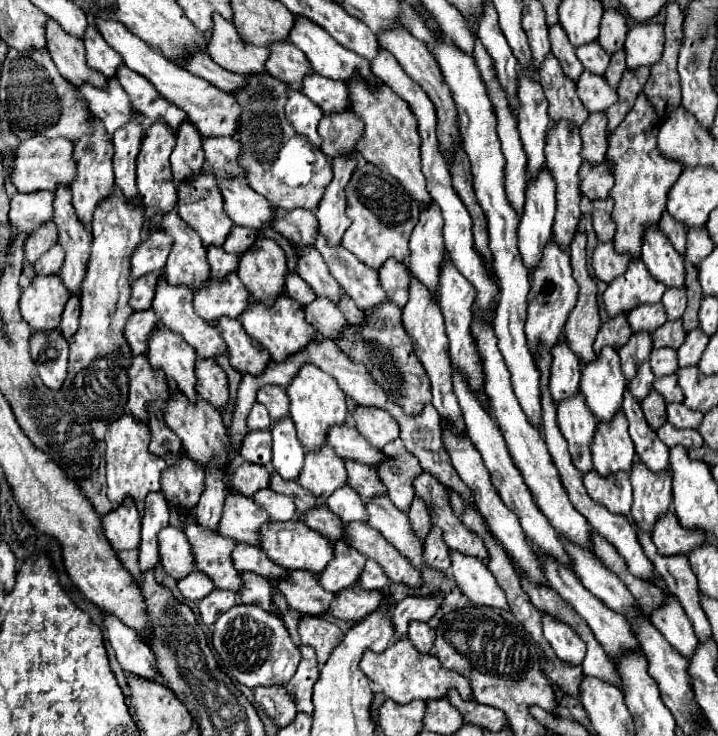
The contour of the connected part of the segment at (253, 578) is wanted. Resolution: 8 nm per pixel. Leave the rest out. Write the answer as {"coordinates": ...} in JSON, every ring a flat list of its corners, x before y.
{"coordinates":[[242,575,242,591,238,593,242,603,252,603,252,605,262,605,266,611,274,613,274,605,272,605,272,595,276,591,270,587,270,583,258,575]]}

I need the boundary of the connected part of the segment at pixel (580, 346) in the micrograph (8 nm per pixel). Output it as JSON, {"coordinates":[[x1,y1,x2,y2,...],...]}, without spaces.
{"coordinates":[[578,231,572,245,570,245,570,259,572,259,572,269,574,269,574,279,580,287,578,291,578,301,576,301,576,307,572,309,568,321,566,321,566,327,564,327,564,339,566,339,566,345,574,351,574,355,580,359,580,363,592,363,596,359,594,351,592,351,592,345,594,345,594,339,598,335,598,327,602,325,600,323,600,315,598,315,598,303,596,303,596,281,590,277,588,273,588,267,586,267,586,235,584,231]]}

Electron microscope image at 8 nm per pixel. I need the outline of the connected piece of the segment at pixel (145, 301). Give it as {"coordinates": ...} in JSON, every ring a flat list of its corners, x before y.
{"coordinates":[[154,271,150,275,138,277,132,281,132,297,130,297,130,307,134,311,142,311,142,309,150,309,152,299,154,299,154,287,158,277,162,277,164,271]]}

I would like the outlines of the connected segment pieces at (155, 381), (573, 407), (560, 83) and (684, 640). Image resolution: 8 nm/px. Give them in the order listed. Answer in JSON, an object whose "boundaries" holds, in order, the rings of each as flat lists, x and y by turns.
{"boundaries":[[[136,355,128,367,128,379,130,379,128,409,136,419,146,421,148,419,146,403,164,401,168,395,166,393,168,391,166,375,162,375,162,371,154,369,146,355]],[[578,393,576,397,566,399,566,403,558,405,558,427,568,441,572,463,580,467,582,475,586,475,594,469,590,445,594,439,596,425,598,425,598,421,594,419,594,415,590,415,590,411,582,399,582,393]],[[548,55,544,59,538,71,538,83,550,101,548,115,554,123,566,119,572,125,580,127,588,119,588,111,582,107,582,101,576,95,576,85,562,73,560,63,554,55]],[[670,597,670,603,666,603,666,607,654,611,650,619,652,619,652,625,666,637,666,641,682,657,686,659,694,657,698,639,694,635,694,629,690,627,690,619,686,619,686,613,682,611,682,605,676,603,674,597]]]}

